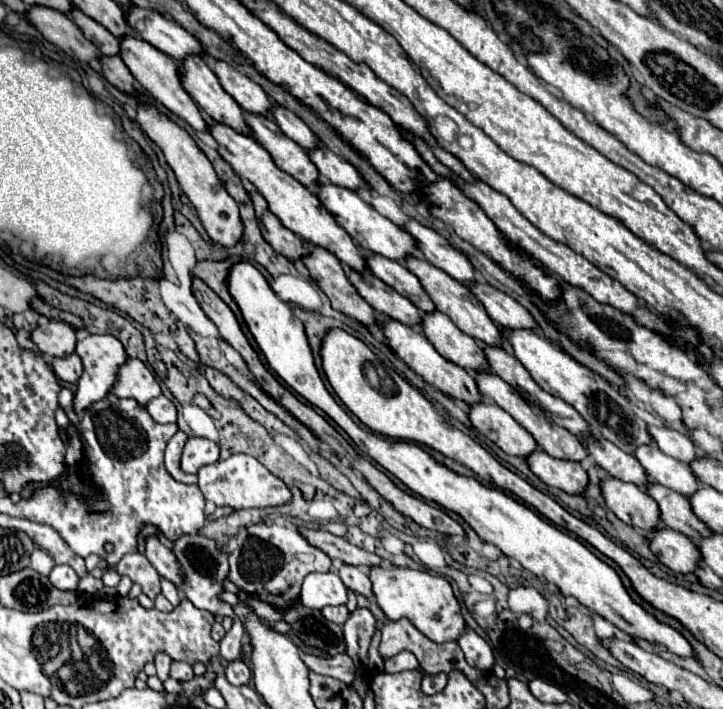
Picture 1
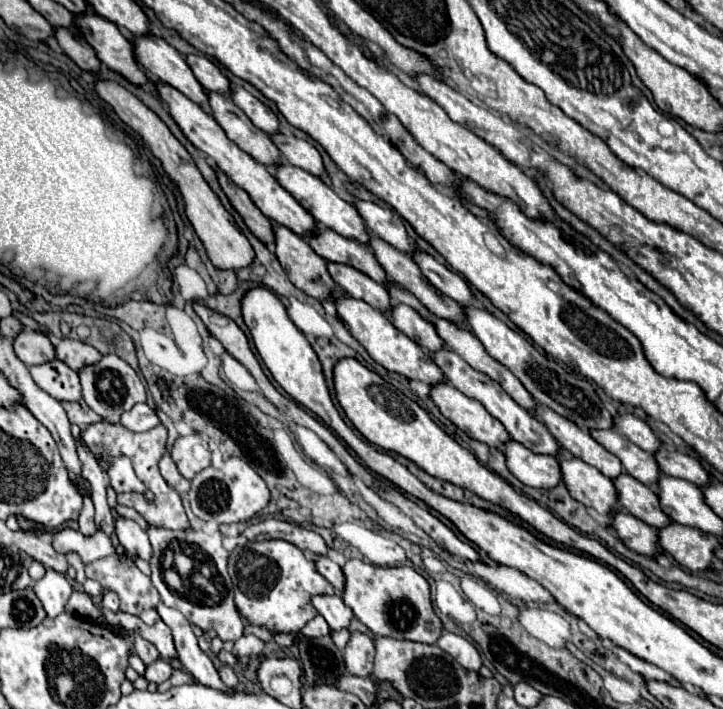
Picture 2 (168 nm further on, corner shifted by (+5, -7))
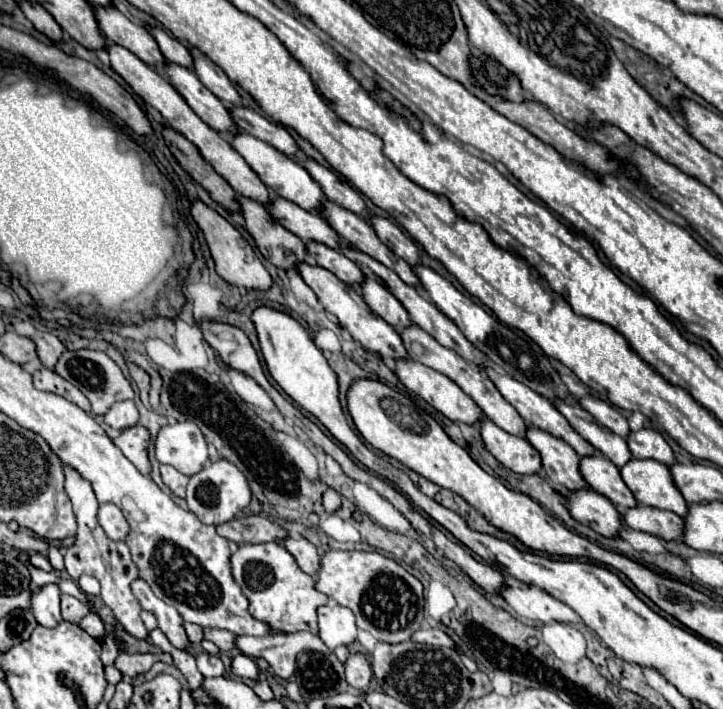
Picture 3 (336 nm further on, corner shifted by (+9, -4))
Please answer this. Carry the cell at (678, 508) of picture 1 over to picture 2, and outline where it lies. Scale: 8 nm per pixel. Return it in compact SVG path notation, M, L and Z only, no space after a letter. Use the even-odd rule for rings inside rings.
M620 474L614 484L620 494L620 506L626 512L640 518L652 528L666 528L668 524L672 524L672 520L662 512L658 494L646 484L634 480L630 474Z

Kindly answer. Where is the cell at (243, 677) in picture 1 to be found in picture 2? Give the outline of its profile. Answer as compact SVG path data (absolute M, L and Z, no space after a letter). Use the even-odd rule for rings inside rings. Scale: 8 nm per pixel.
M220 666L220 668L218 668L218 674L220 674L220 678L222 678L222 682L224 682L226 686L236 688L236 684L238 684L238 676L234 674L234 670L232 670L230 666Z

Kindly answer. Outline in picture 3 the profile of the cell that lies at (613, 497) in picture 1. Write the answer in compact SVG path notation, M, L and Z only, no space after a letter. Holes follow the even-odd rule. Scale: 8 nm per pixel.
M528 425L526 441L540 453L542 467L554 485L566 489L582 489L586 483L578 473L578 453L560 437L550 435L544 429Z

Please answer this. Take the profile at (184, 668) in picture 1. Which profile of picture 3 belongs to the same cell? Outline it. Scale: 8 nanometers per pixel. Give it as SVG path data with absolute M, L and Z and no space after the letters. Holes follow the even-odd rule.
M163 652L156 653L138 653L138 655L130 655L130 653L120 653L114 661L114 667L128 675L128 677L134 677L134 675L140 675L140 673L146 673L154 661L163 661L165 663L172 664L173 659L170 654Z

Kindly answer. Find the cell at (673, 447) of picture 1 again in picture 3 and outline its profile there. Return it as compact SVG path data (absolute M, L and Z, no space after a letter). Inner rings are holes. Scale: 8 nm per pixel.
M586 395L586 397L580 397L578 403L580 403L580 407L586 409L600 425L608 427L610 431L618 433L620 437L626 437L626 433L630 431L628 421L626 421L612 405L608 405L606 401L602 401L602 399L598 399L598 397Z

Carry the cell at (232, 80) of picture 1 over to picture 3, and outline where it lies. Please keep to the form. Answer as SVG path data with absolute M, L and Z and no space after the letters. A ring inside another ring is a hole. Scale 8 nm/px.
M144 25L146 29L148 29L148 33L154 37L154 41L158 43L158 49L160 49L160 53L168 59L168 61L172 61L172 63L178 63L178 65L184 65L184 67L188 67L190 69L190 51L182 45L182 43L178 43L174 37L170 37L162 27L150 27L150 25Z

